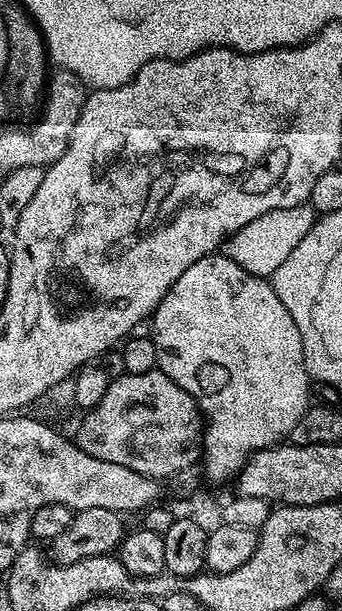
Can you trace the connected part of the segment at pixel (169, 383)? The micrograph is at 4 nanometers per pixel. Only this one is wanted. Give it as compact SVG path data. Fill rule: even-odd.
M161 371L112 380L105 398L84 416L77 443L85 454L101 458L101 462L117 462L125 470L137 470L158 481L200 463L205 421L195 399Z

